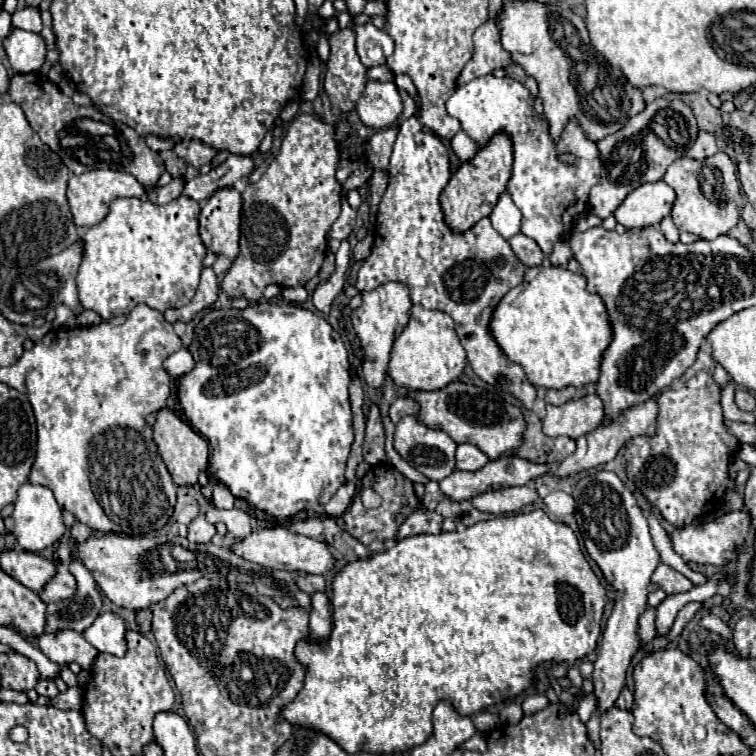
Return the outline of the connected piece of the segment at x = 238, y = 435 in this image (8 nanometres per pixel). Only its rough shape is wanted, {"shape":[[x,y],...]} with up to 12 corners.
{"shape":[[210,310],[178,398],[274,518],[344,484],[350,362],[318,312]]}

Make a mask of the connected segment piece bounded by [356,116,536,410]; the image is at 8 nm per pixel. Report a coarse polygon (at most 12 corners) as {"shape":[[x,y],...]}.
{"shape":[[400,122],[356,288],[450,314],[474,374],[530,410],[488,332],[526,266],[482,218],[448,230],[448,148]]}

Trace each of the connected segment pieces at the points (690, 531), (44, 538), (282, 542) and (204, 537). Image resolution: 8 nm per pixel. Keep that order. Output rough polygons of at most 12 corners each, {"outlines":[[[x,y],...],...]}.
{"outlines":[[[746,510],[674,528],[684,562],[724,566],[750,530]],[[24,484],[14,502],[20,548],[42,552],[66,534],[44,486]],[[282,526],[254,530],[230,552],[264,568],[326,574],[324,542]],[[200,514],[188,524],[188,540],[208,544],[216,534]]]}

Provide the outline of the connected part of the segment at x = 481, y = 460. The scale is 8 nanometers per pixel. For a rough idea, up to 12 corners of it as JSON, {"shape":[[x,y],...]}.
{"shape":[[460,444],[456,450],[458,470],[478,470],[488,456],[474,444]]}

